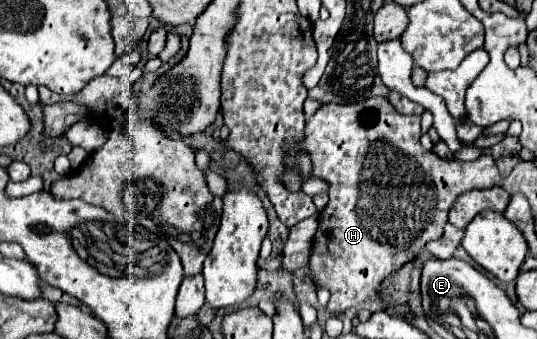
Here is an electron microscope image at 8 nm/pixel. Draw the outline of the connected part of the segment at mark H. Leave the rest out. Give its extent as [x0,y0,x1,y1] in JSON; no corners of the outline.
[285,97,499,313]

